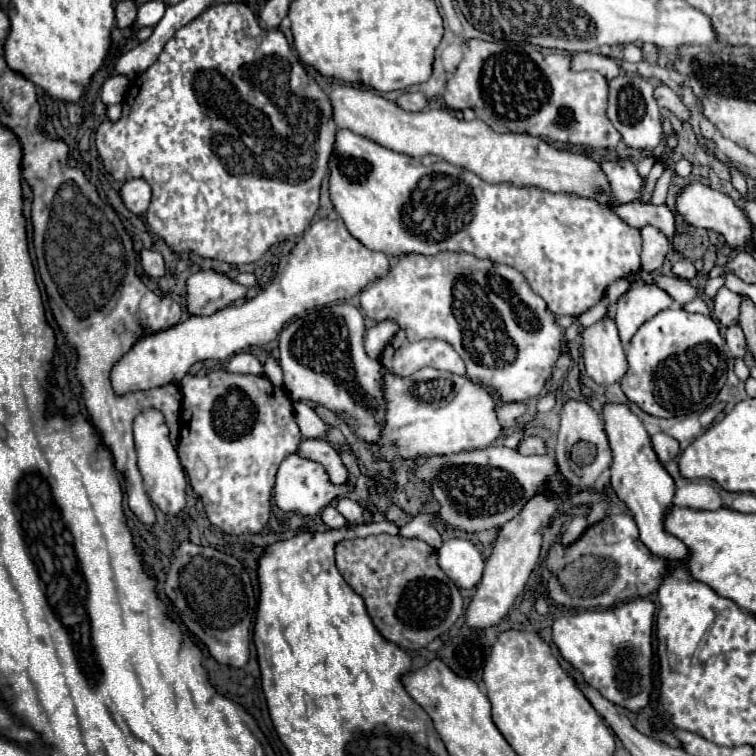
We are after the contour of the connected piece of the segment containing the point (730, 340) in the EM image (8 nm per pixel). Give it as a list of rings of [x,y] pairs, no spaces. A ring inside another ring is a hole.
[[[730,327],[726,331],[726,345],[728,345],[728,349],[732,351],[734,357],[744,358],[746,354],[746,340],[740,327]]]

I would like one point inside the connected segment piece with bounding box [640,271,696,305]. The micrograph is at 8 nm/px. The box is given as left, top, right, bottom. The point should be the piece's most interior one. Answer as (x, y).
(679, 290)

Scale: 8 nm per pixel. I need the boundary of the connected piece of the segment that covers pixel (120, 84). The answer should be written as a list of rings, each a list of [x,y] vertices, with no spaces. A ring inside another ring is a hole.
[[[110,77],[104,81],[102,85],[102,91],[100,91],[100,99],[106,107],[110,105],[116,105],[116,103],[122,103],[126,91],[128,91],[128,79],[126,77]]]

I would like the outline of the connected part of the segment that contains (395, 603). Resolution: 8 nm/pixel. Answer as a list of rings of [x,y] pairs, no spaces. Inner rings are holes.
[[[380,533],[366,539],[342,541],[336,545],[336,567],[344,581],[364,599],[368,615],[382,637],[406,651],[418,651],[426,647],[434,637],[446,633],[464,611],[460,589],[438,567],[436,551],[420,539],[404,539],[398,535]]]

